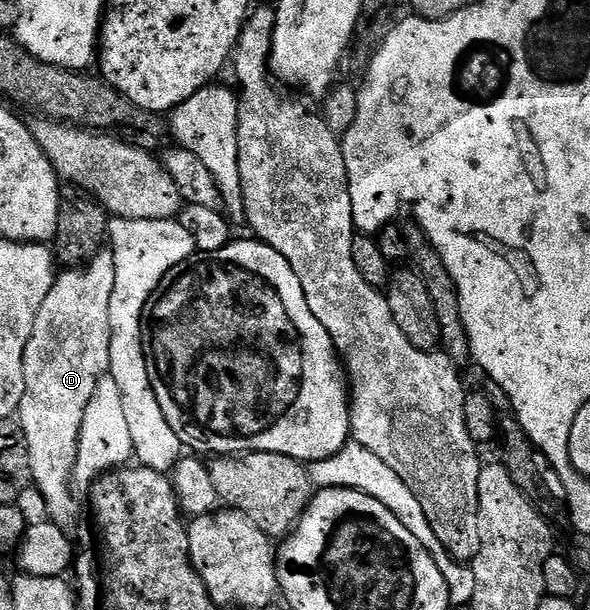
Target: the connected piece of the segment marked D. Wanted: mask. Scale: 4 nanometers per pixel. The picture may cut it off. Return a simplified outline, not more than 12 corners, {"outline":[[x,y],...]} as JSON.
{"outline":[[114,256],[50,288],[18,421],[47,517],[71,531],[76,457],[109,373]]}

